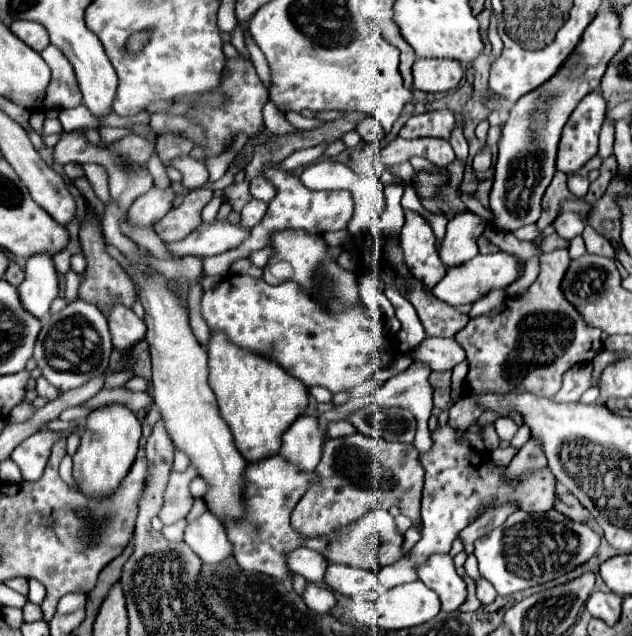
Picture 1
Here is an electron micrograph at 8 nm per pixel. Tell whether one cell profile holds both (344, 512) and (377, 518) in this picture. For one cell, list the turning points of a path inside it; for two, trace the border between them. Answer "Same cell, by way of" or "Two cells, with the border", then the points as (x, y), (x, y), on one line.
Two cells, with the border (305, 538), (330, 538), (336, 533), (341, 532), (348, 525), (358, 522), (372, 509), (388, 509)

